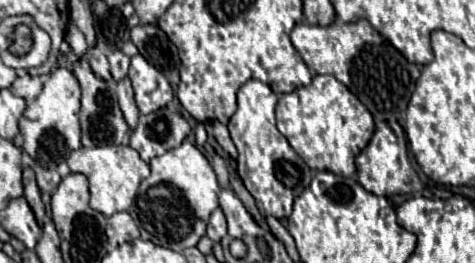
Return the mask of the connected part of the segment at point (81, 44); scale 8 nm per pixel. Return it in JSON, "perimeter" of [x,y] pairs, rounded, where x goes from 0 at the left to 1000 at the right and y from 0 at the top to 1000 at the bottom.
{"perimeter":[[[147,76],[141,106],[137,152],[147,171],[154,198],[164,209],[168,224],[173,224],[173,213],[185,186],[185,171],[177,133],[162,110],[152,76]]]}

